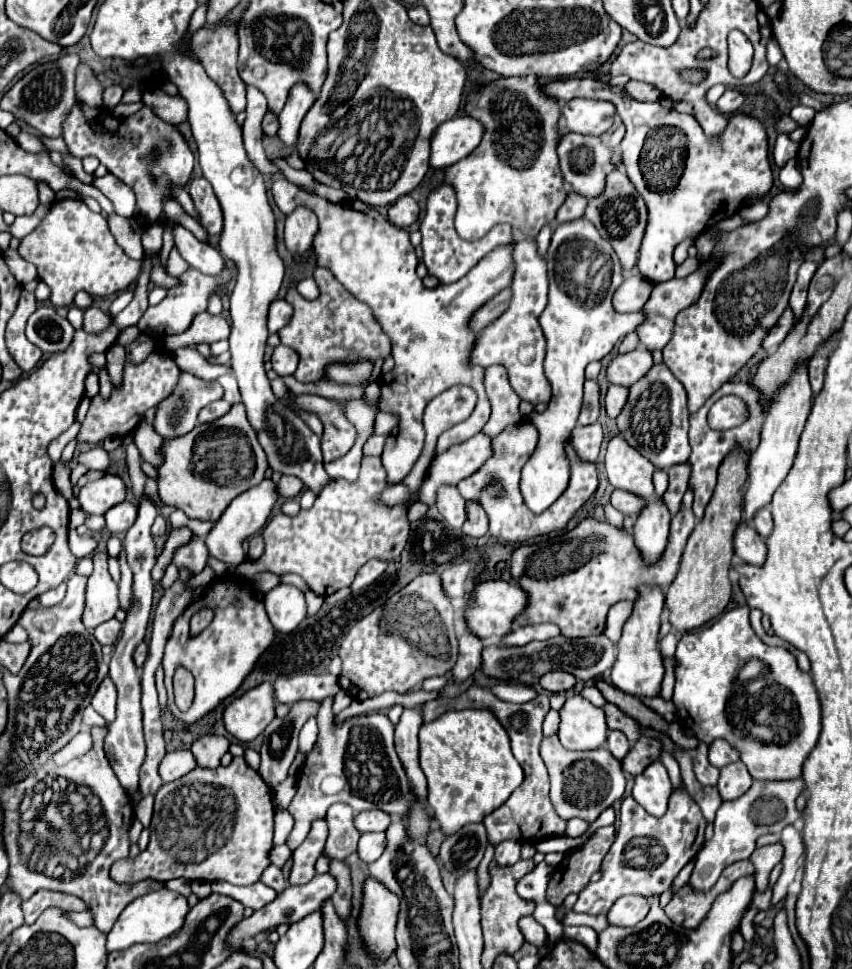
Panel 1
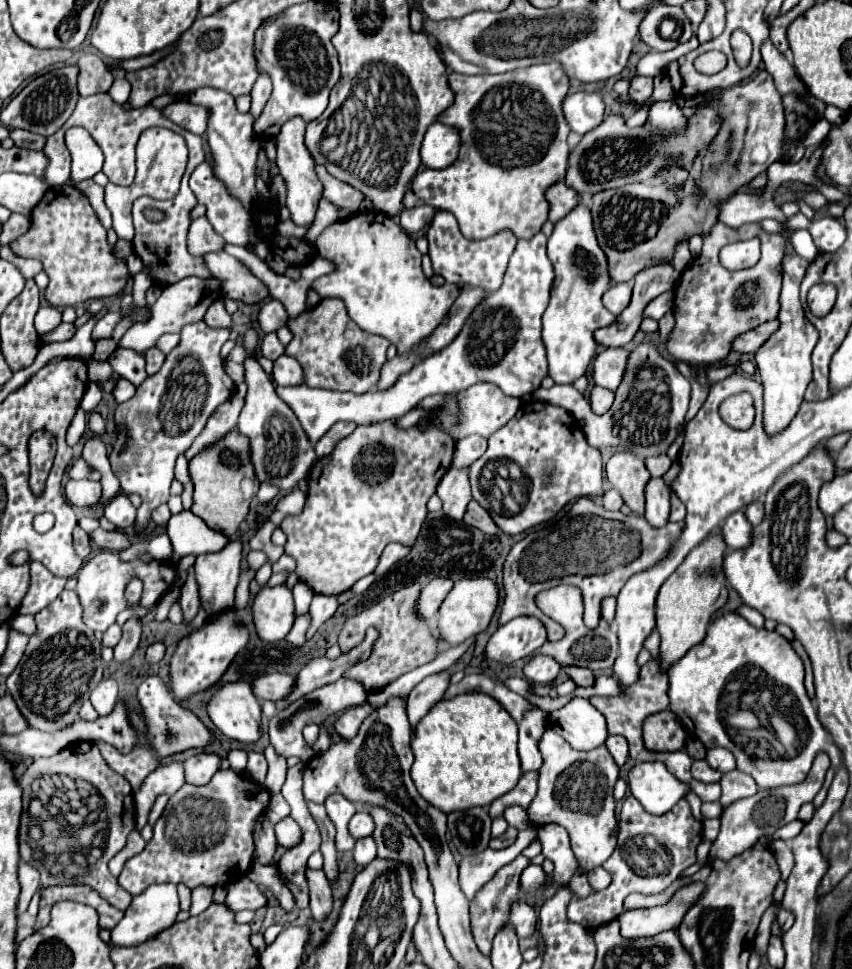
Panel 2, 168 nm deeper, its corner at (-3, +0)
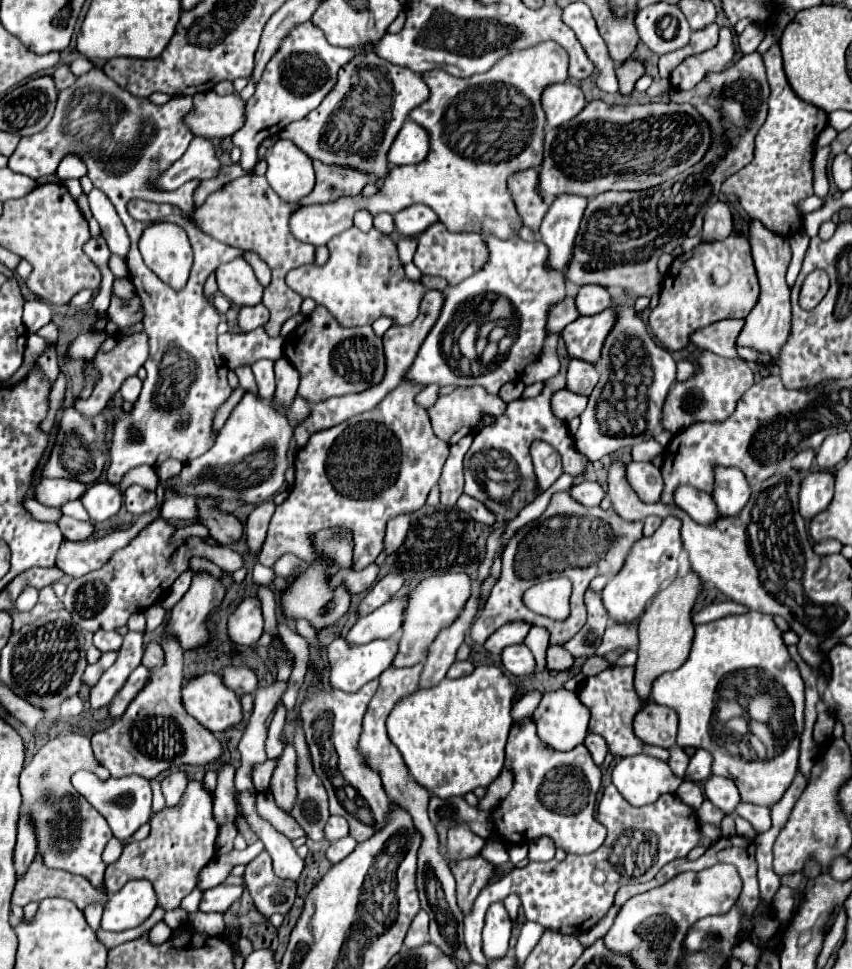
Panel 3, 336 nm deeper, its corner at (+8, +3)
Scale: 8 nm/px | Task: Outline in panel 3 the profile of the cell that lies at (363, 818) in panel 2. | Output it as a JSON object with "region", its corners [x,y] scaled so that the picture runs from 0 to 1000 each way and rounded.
{"region":[[[386,843],[384,851],[381,851],[381,866],[386,870],[400,866],[400,864],[407,864],[410,862],[410,853],[407,853],[407,847],[403,843]]]}

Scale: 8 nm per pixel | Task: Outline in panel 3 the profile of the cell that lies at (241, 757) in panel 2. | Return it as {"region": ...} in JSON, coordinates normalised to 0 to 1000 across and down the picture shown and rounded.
{"region":[[[259,789],[255,814],[250,816],[250,843],[255,843],[255,851],[262,853],[264,849],[273,849],[278,843],[276,827],[273,827],[273,800],[276,794],[271,789]]]}

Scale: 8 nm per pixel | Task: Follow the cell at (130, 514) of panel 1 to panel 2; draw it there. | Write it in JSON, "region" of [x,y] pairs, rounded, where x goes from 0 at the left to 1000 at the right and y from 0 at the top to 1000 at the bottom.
{"region":[[[141,510],[136,512],[134,516],[127,518],[124,526],[122,526],[122,533],[141,547],[150,545],[157,541],[157,535],[160,535],[160,524],[155,522],[155,518],[150,516],[150,512]]]}

